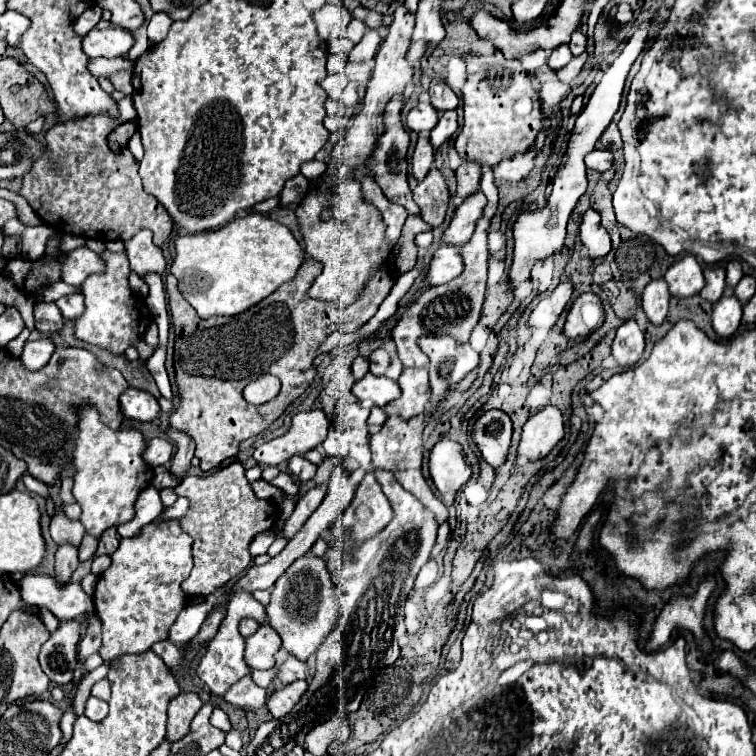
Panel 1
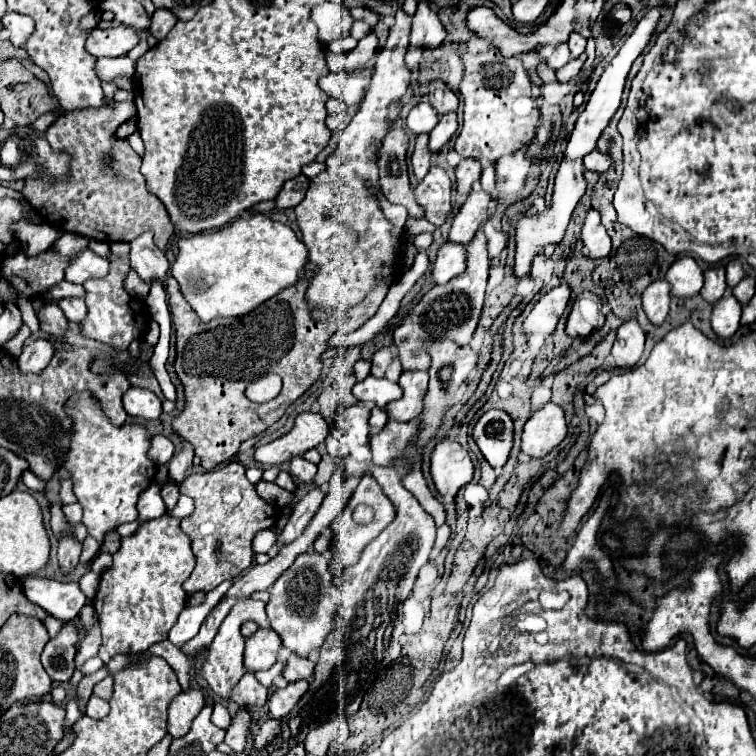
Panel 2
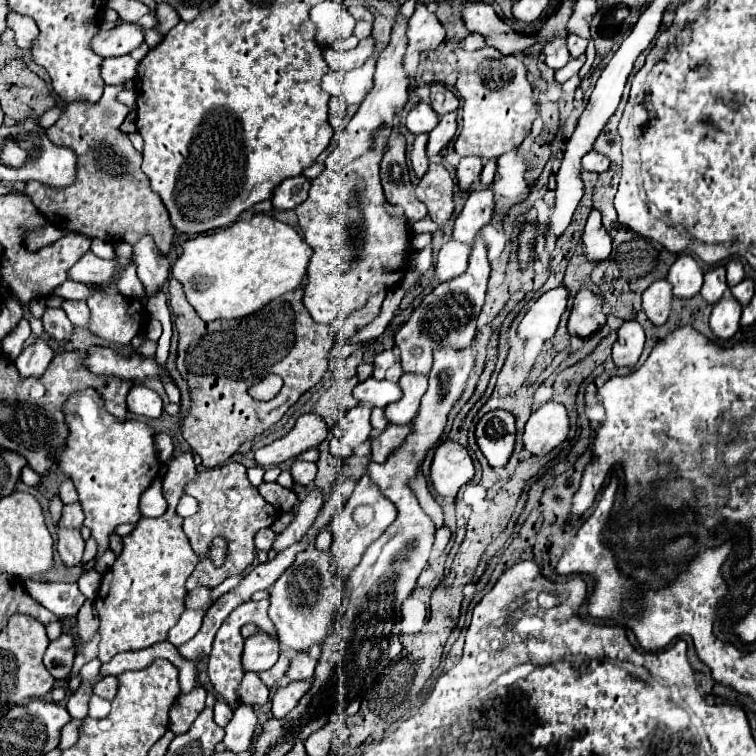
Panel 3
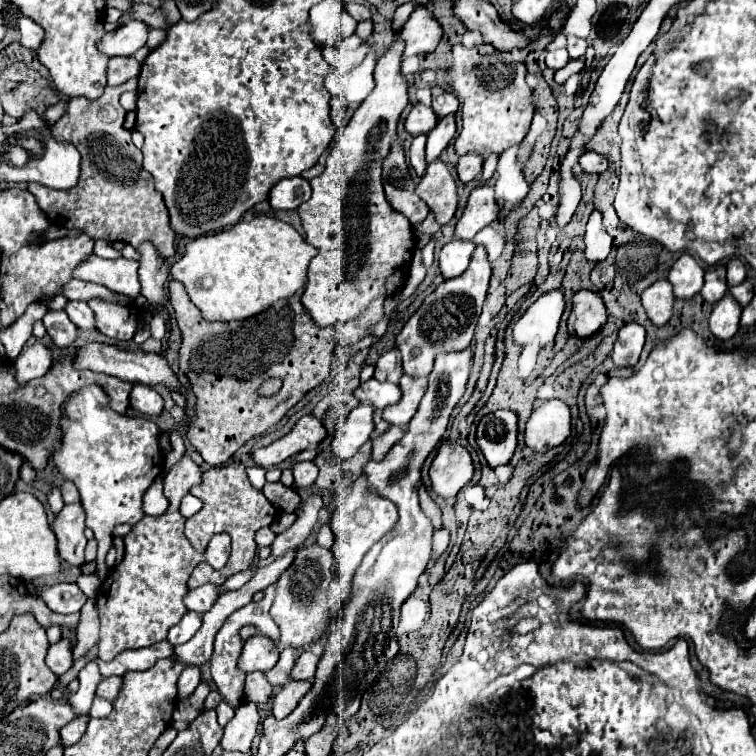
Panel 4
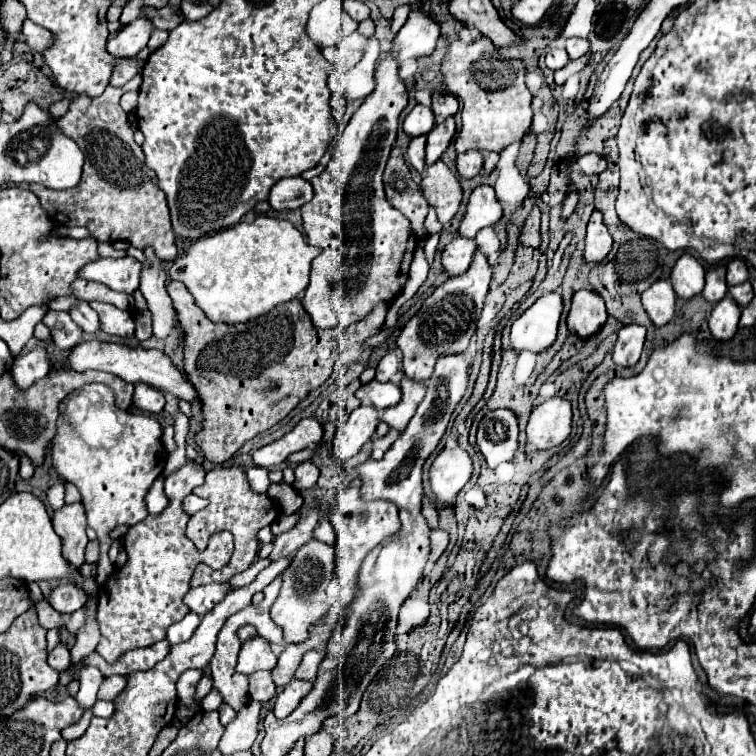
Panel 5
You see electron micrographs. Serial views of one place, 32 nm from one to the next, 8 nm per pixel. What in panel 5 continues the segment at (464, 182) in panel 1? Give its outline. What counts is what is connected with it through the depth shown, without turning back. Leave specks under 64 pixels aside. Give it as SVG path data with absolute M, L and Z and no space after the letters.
M476 150L462 152L462 154L458 154L458 158L456 158L458 174L464 176L464 178L474 178L476 174L480 174L482 168L484 168L482 164L484 164L484 156L482 156L482 152L476 152Z

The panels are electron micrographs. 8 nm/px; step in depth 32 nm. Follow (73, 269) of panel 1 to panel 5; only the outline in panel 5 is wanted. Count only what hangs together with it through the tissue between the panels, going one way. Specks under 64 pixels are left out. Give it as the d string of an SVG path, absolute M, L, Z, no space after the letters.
M132 256L124 258L100 258L88 264L80 276L86 280L96 280L110 286L116 292L132 294L140 286L142 262Z

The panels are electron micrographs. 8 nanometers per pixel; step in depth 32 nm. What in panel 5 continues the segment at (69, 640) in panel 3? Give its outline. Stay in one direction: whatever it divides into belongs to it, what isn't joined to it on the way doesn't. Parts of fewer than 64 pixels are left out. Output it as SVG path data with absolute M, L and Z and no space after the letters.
M58 644L50 654L48 654L48 664L56 670L66 670L70 666L70 652L66 646Z

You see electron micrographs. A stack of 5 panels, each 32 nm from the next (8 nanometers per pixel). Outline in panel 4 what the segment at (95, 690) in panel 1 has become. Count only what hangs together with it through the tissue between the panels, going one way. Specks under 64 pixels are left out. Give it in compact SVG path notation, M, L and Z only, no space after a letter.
M110 676L110 678L102 678L102 682L98 684L96 696L106 698L106 700L112 702L118 696L120 690L122 690L122 678L120 676Z

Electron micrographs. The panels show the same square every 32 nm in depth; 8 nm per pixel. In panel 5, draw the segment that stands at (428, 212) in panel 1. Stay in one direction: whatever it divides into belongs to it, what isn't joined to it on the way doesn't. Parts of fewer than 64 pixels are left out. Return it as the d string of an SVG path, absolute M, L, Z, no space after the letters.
M438 160L436 164L428 166L420 186L424 196L428 198L428 204L436 208L438 220L442 224L448 224L462 202L462 186L458 176L442 160Z

